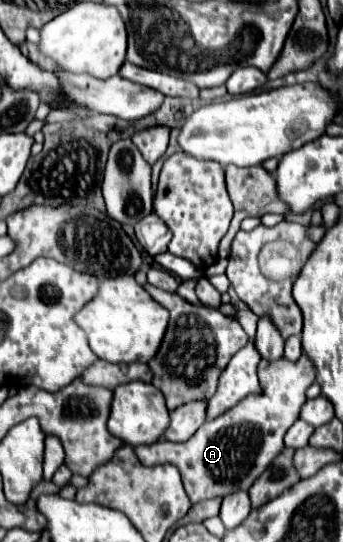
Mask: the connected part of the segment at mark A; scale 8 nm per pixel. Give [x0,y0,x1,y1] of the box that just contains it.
[135,355,315,503]

